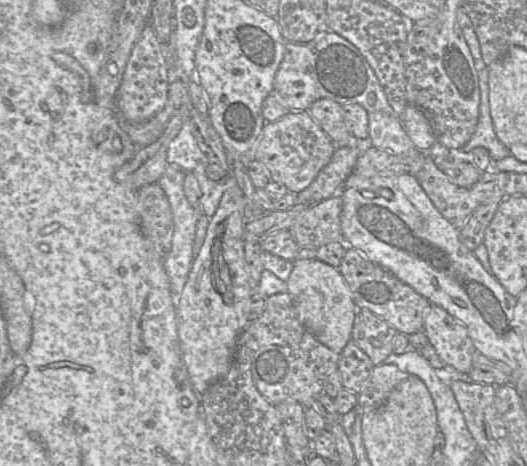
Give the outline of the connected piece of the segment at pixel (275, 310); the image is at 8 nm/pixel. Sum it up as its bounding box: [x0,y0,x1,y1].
[248,292,340,409]

